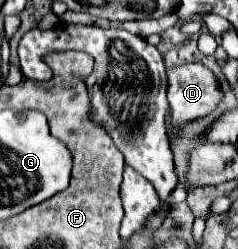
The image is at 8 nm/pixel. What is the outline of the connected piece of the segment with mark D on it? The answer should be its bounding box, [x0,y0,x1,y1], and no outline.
[167,65,221,123]

